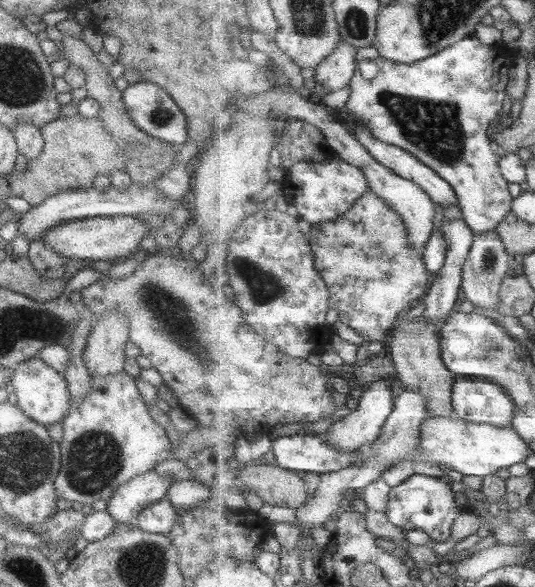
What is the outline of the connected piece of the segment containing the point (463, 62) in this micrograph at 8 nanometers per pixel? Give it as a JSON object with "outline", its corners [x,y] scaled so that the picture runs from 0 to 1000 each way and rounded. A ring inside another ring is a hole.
{"outline":[[[886,60],[843,77],[796,102],[763,109],[740,106],[708,90],[701,80],[671,82],[665,107],[695,104],[707,112],[697,135],[682,135],[667,116],[654,141],[656,165],[649,187],[656,198],[677,203],[710,240],[746,250],[809,288],[850,324],[865,376],[892,399],[927,392],[957,361],[961,337],[951,330],[951,310],[933,284],[935,267],[923,259],[918,210],[936,194],[940,169],[948,165],[951,121],[963,111],[963,94],[944,80],[944,70],[925,75],[899,73]]]}

